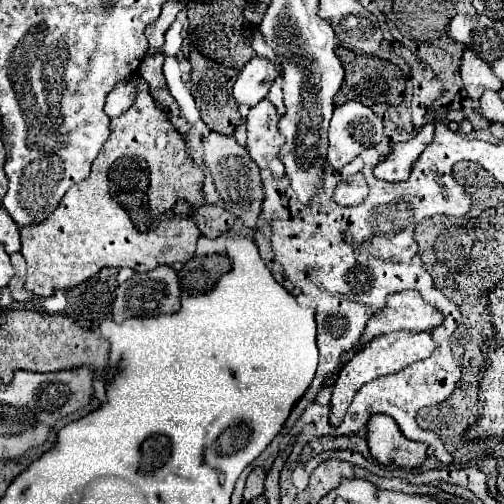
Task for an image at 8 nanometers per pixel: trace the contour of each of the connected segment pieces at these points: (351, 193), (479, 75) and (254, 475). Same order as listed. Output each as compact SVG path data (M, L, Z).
M354 174L344 178L334 192L334 200L342 206L356 206L360 202L364 202L364 198L368 196L368 182L364 180L362 174Z
M464 50L460 74L464 80L464 88L472 100L478 100L484 90L500 90L502 82L496 78L488 62L480 60L472 50Z
M258 466L252 468L252 472L246 478L246 490L244 490L246 502L258 498L264 492L264 478L266 478L266 472L262 468L258 468Z

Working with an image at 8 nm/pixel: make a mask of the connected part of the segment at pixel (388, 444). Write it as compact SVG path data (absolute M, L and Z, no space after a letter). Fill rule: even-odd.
M374 414L368 422L368 446L372 456L382 466L418 468L426 460L428 446L422 442L408 440L394 418L386 414Z

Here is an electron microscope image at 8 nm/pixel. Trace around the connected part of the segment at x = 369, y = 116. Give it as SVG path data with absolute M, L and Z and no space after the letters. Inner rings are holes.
M350 100L334 110L330 120L330 150L328 162L340 170L354 160L362 150L382 140L382 122L358 100Z

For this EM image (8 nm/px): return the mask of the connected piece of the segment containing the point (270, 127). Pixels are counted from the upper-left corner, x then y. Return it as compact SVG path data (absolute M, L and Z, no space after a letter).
M262 100L256 106L250 108L248 120L248 154L250 158L264 170L270 170L270 174L280 180L284 176L284 164L276 158L276 150L280 150L280 138L278 132L278 118L276 110L272 110L272 104Z

